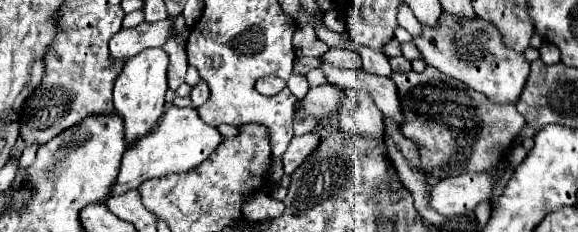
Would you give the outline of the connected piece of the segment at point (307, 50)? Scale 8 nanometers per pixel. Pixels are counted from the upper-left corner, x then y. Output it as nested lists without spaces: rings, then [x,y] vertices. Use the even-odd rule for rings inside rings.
[[[301,25],[297,31],[295,31],[295,37],[293,37],[293,47],[295,47],[295,53],[297,57],[321,57],[329,47],[317,39],[315,35],[315,29],[311,25]]]

